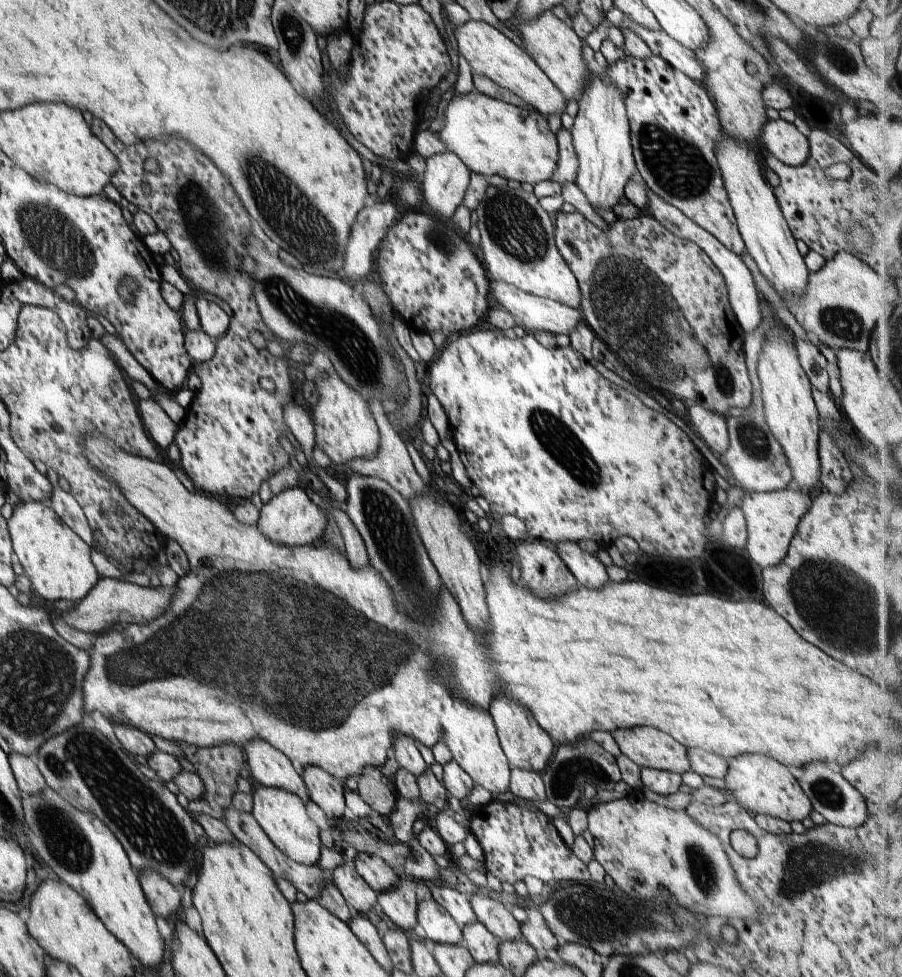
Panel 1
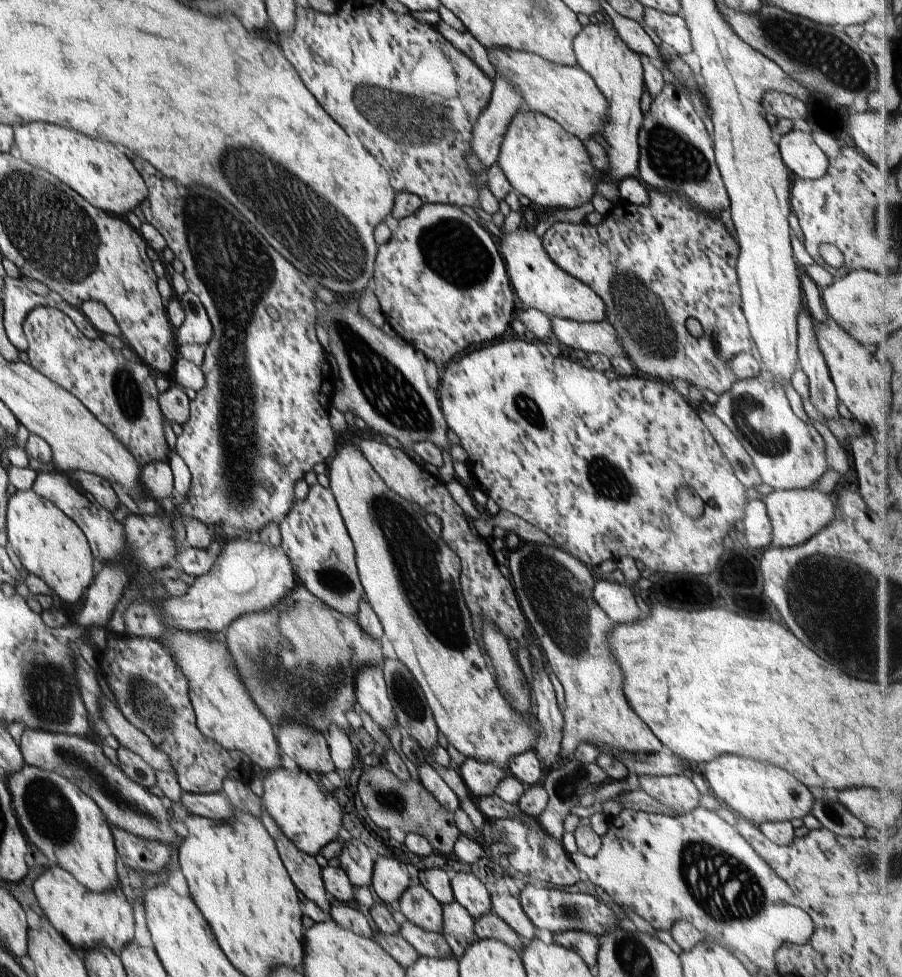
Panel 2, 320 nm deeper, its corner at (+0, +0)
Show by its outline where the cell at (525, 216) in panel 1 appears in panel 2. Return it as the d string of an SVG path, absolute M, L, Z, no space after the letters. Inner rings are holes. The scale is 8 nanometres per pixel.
M522 224L512 233L496 239L499 253L508 274L508 279L522 304L536 309L549 317L560 317L579 323L599 323L607 320L604 301L587 284L575 280L547 255L540 238L533 228Z

